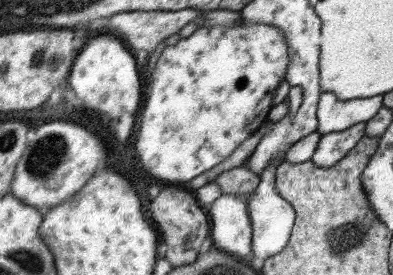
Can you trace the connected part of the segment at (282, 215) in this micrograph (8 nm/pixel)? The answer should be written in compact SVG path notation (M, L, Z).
M272 162L262 171L256 190L246 199L248 215L252 221L253 253L254 256L262 259L268 259L286 249L295 222L295 209L276 191L276 167L278 167L278 163Z

